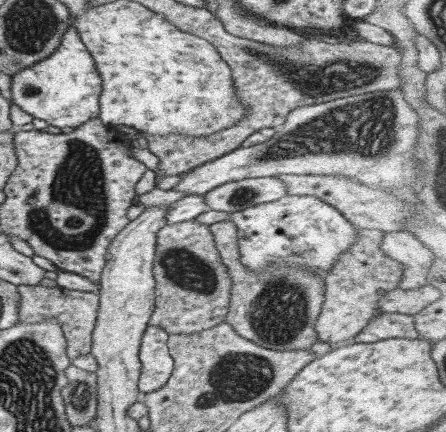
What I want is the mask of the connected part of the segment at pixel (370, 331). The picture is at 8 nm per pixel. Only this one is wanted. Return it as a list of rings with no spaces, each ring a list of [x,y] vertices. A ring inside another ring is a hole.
[[[380,312],[354,337],[358,343],[372,343],[382,339],[419,337],[415,329],[414,315]]]

